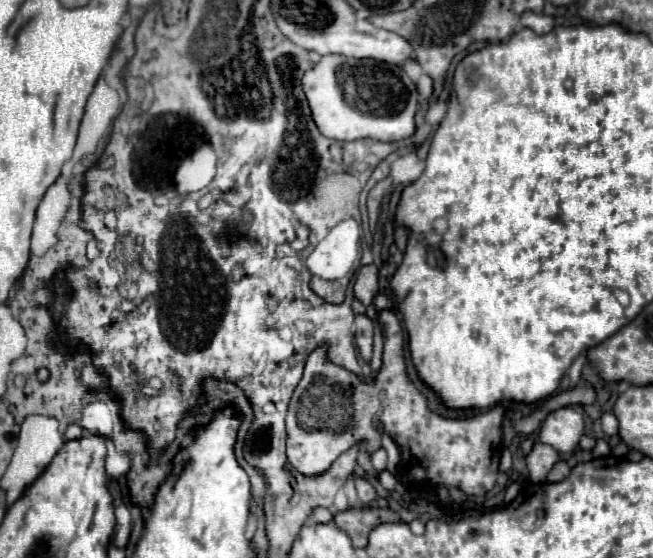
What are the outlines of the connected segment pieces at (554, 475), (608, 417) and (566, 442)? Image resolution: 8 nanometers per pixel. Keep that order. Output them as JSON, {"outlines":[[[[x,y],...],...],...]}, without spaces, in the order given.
{"outlines":[[[[560,461],[554,466],[547,476],[547,481],[550,483],[562,481],[570,474],[570,468],[566,461]]],[[[602,414],[602,430],[608,436],[616,436],[618,434],[618,420],[614,414]]],[[[560,408],[546,416],[540,430],[540,442],[556,448],[560,454],[570,454],[578,448],[584,436],[584,416],[576,408]]]]}

